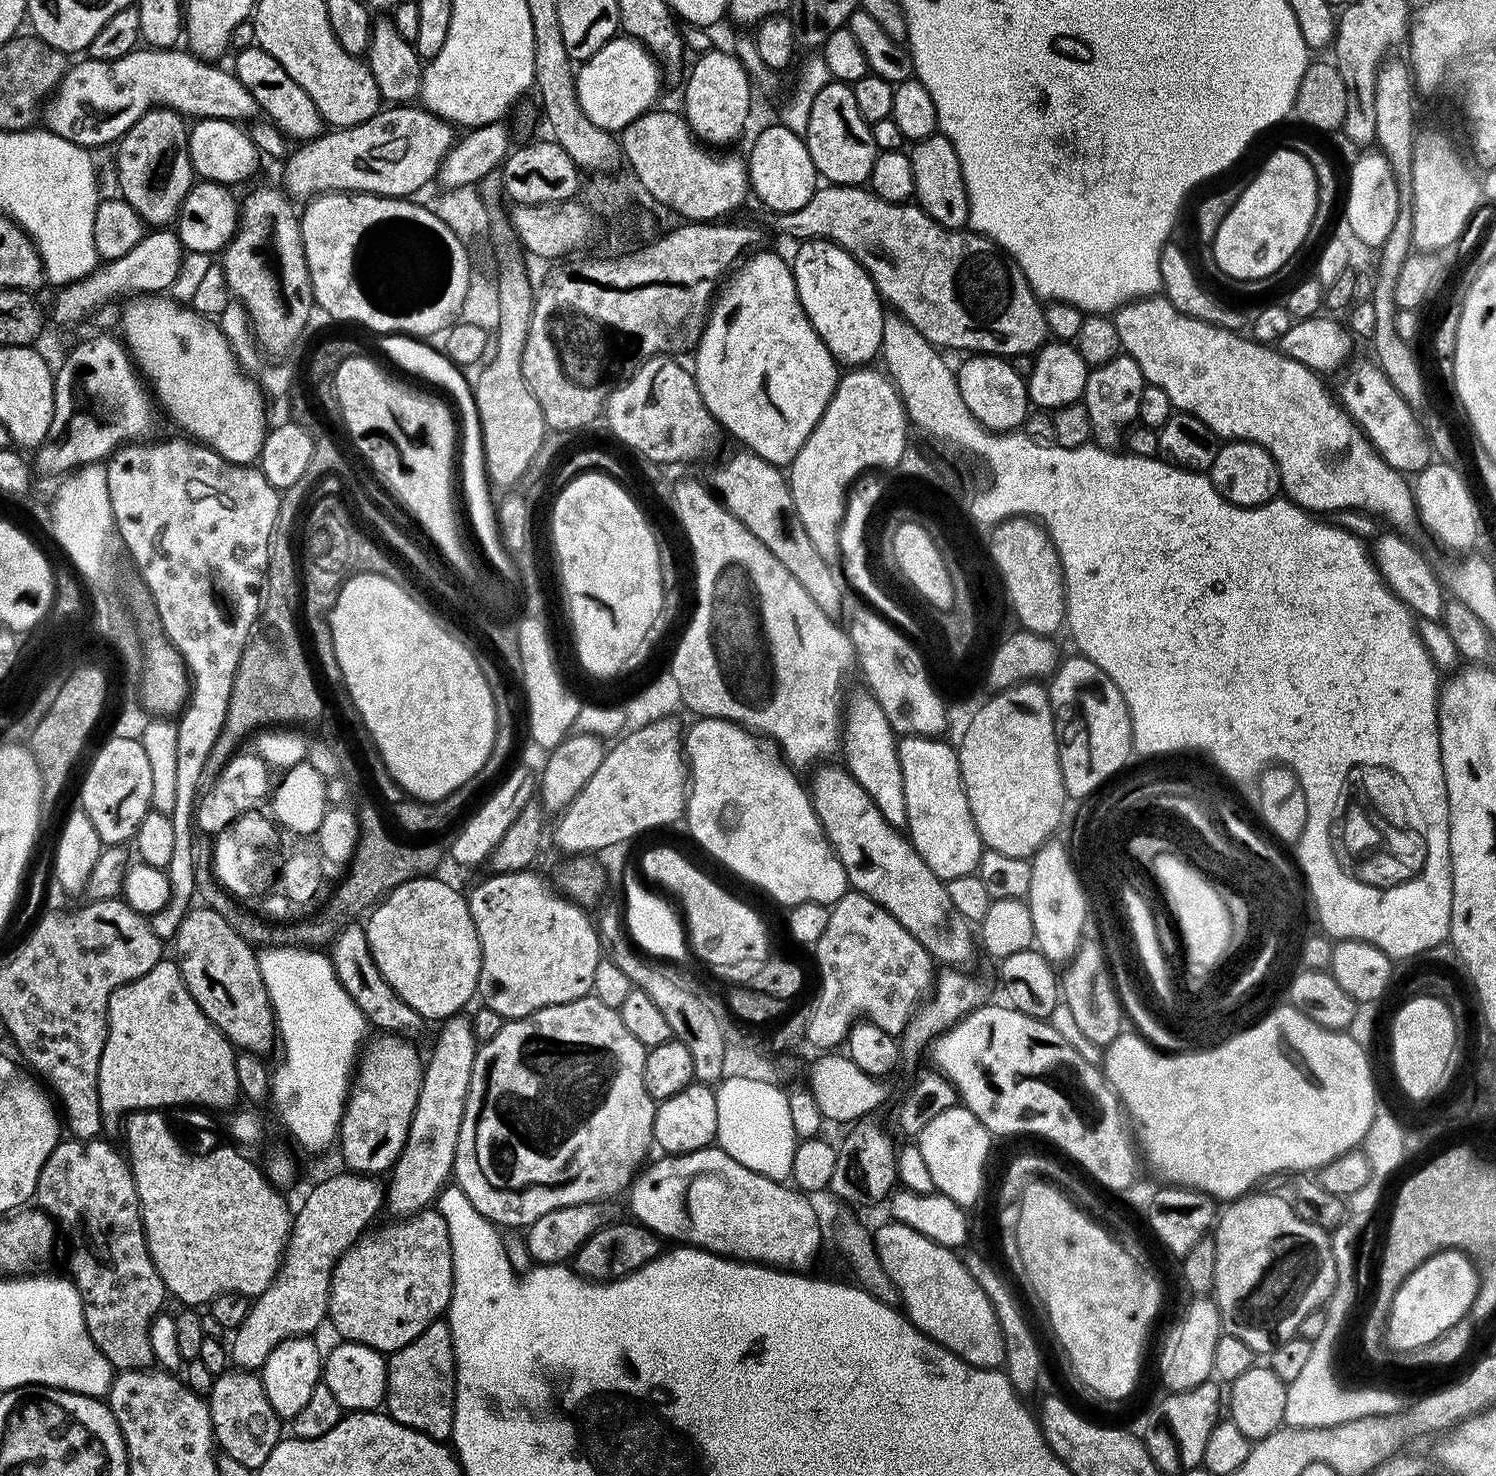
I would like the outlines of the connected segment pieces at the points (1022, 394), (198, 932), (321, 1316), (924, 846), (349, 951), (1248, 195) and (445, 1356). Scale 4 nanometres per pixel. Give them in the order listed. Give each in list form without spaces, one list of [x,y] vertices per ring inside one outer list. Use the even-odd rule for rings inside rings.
[[[972,354],[955,369],[958,394],[962,394],[962,402],[966,402],[970,414],[982,422],[994,434],[1012,434],[1028,416],[1030,401],[1026,380],[1020,377],[1008,358]]]
[[[205,906],[189,908],[176,931],[174,947],[176,947],[174,959],[186,982],[186,990],[190,990],[202,1014],[206,1014],[206,1018],[210,1018],[210,1022],[214,1022],[214,1026],[222,1030],[222,1034],[232,1043],[233,1048],[241,1052],[252,1052],[261,1058],[267,1057],[267,1052],[272,1047],[274,1049],[277,1047],[278,1033],[270,994],[266,990],[266,982],[262,982],[262,970],[257,949],[243,941],[230,928],[222,915]]]
[[[340,1170],[337,1176],[320,1180],[300,1204],[292,1221],[288,1247],[276,1272],[276,1278],[261,1296],[249,1303],[246,1319],[232,1333],[230,1360],[237,1369],[259,1370],[270,1350],[295,1336],[308,1336],[328,1320],[328,1299],[332,1272],[344,1252],[373,1227],[375,1218],[386,1204],[386,1188],[374,1176]]]
[[[905,736],[899,741],[900,765],[902,766],[902,786],[906,794],[906,835],[918,850],[922,862],[934,870],[941,880],[971,876],[980,867],[982,845],[980,835],[970,814],[970,802],[966,802],[964,783],[960,777],[960,758],[955,747],[947,744],[947,739],[930,736]]]
[[[352,922],[347,927],[341,927],[330,944],[330,950],[332,950],[330,959],[340,979],[340,985],[347,990],[350,998],[354,998],[354,1002],[362,1010],[364,1016],[368,1017],[369,1025],[373,1029],[380,1028],[376,1030],[384,1034],[416,1038],[416,1035],[426,1027],[424,1017],[418,1014],[418,1010],[406,1006],[406,1002],[402,1002],[402,998],[398,998],[398,994],[392,989],[390,982],[386,982],[386,978],[382,978],[382,974],[370,954],[368,933],[361,925],[359,928],[358,924]]]
[[[1295,147],[1280,148],[1264,160],[1264,165],[1256,172],[1256,177],[1240,192],[1240,197],[1231,201],[1226,218],[1218,226],[1218,234],[1210,242],[1212,256],[1216,264],[1228,276],[1238,282],[1275,277],[1275,272],[1299,250],[1316,220],[1316,199],[1320,188],[1316,185],[1318,172]]]
[[[438,1319],[414,1342],[391,1353],[388,1361],[386,1412],[394,1422],[418,1430],[431,1440],[447,1441],[452,1434],[452,1415],[456,1401],[456,1359],[450,1326]]]

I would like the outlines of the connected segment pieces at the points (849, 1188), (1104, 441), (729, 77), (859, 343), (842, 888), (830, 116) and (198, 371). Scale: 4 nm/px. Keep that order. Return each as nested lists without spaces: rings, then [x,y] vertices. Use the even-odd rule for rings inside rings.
[[[864,1122],[853,1127],[853,1132],[844,1141],[839,1141],[836,1149],[838,1162],[834,1162],[834,1178],[830,1178],[827,1191],[833,1192],[838,1199],[845,1200],[848,1204],[880,1204],[883,1200],[885,1203],[898,1184],[898,1144],[895,1144],[886,1133],[880,1132],[878,1125],[868,1123],[872,1122]]]
[[[1117,354],[1104,365],[1098,365],[1089,371],[1082,402],[1090,414],[1092,440],[1099,447],[1112,450],[1119,445],[1116,444],[1119,440],[1121,443],[1125,439],[1126,429],[1138,417],[1138,402],[1142,402],[1142,390],[1145,386],[1142,370],[1138,370],[1138,362],[1134,362],[1132,356]]]
[[[731,51],[701,52],[695,57],[696,65],[684,84],[684,108],[682,115],[687,120],[697,140],[708,146],[728,144],[744,132],[748,115],[752,112],[754,91],[748,81],[742,62]]]
[[[831,240],[803,241],[791,261],[798,298],[814,330],[841,365],[864,366],[880,356],[886,308],[868,271],[845,249]]]
[[[705,716],[695,722],[697,724],[689,732],[687,729],[682,740],[690,769],[686,821],[693,838],[718,863],[725,864],[734,875],[757,884],[783,906],[806,902],[836,904],[850,888],[846,870],[816,817],[809,789],[800,785],[796,777],[799,775],[789,767],[776,745],[732,720]]]
[[[831,82],[818,91],[810,107],[806,143],[810,158],[814,158],[817,177],[829,184],[864,186],[871,181],[878,149],[874,142],[872,126],[862,118],[854,102],[851,84]],[[825,176],[825,177],[824,177]]]
[[[136,294],[125,304],[128,305],[120,316],[120,328],[124,331],[122,340],[143,379],[150,385],[155,403],[161,409],[164,407],[168,411],[169,418],[185,428],[188,431],[185,433],[189,437],[213,448],[230,463],[251,465],[259,461],[266,435],[266,427],[264,428],[266,396],[261,385],[247,376],[249,373],[236,359],[219,323],[196,312],[191,306],[177,303],[164,294]]]

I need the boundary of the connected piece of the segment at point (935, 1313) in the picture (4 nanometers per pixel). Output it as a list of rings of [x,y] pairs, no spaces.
[[[887,1223],[875,1229],[875,1247],[883,1269],[897,1287],[902,1311],[909,1322],[966,1363],[976,1368],[999,1369],[1004,1364],[1004,1344],[998,1318],[976,1279],[966,1270],[963,1259],[953,1249],[943,1248],[910,1226]]]

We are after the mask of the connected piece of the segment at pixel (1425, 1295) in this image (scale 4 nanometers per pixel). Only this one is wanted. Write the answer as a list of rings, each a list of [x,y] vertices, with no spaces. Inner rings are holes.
[[[1448,1248],[1444,1252],[1434,1254],[1428,1261],[1423,1262],[1404,1282],[1394,1294],[1387,1318],[1386,1344],[1389,1348],[1397,1348],[1397,1353],[1414,1350],[1416,1347],[1426,1346],[1434,1342],[1452,1326],[1465,1319],[1472,1311],[1472,1303],[1480,1288],[1480,1277],[1473,1257],[1467,1251],[1458,1248]]]

